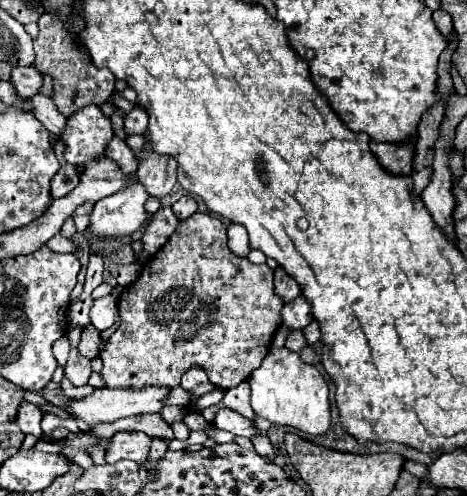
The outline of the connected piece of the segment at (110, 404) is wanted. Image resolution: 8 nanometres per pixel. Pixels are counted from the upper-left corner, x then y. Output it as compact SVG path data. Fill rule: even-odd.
M145 387L145 389L95 389L93 395L71 401L71 413L85 419L89 425L103 421L117 421L141 413L159 413L169 395L169 387Z

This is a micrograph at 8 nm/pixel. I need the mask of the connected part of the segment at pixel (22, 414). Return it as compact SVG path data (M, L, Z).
M23 401L21 407L19 407L19 415L17 415L17 423L21 427L23 433L31 433L35 437L41 437L41 417L43 413L39 411L39 407L35 407L33 403L29 401Z

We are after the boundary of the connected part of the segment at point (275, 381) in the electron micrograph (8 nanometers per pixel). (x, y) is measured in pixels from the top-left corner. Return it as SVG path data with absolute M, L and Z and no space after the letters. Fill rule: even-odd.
M271 347L263 363L251 373L251 407L255 413L271 423L295 427L311 435L321 435L331 425L329 387L315 365L301 361L299 353L287 347Z

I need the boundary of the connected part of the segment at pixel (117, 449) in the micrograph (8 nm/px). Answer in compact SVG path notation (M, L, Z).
M139 431L115 433L109 439L109 447L105 451L105 461L109 465L117 463L119 459L133 459L133 461L141 463L149 455L149 443L151 443L151 437L147 437L145 433L139 433Z

